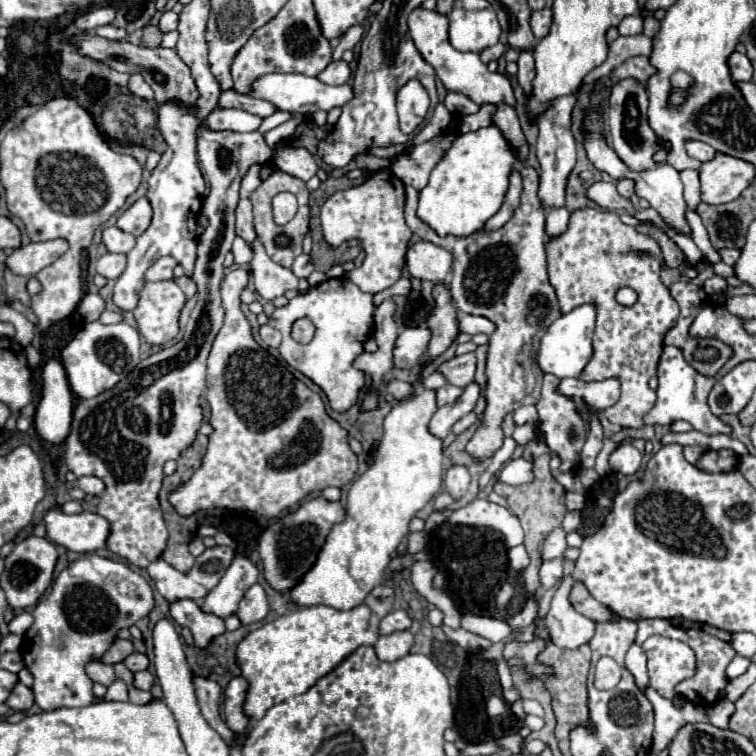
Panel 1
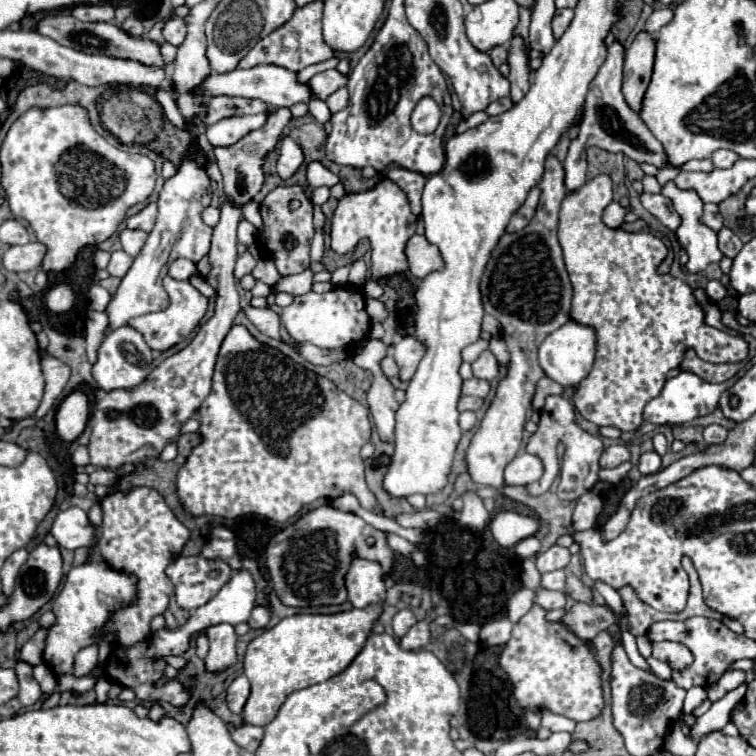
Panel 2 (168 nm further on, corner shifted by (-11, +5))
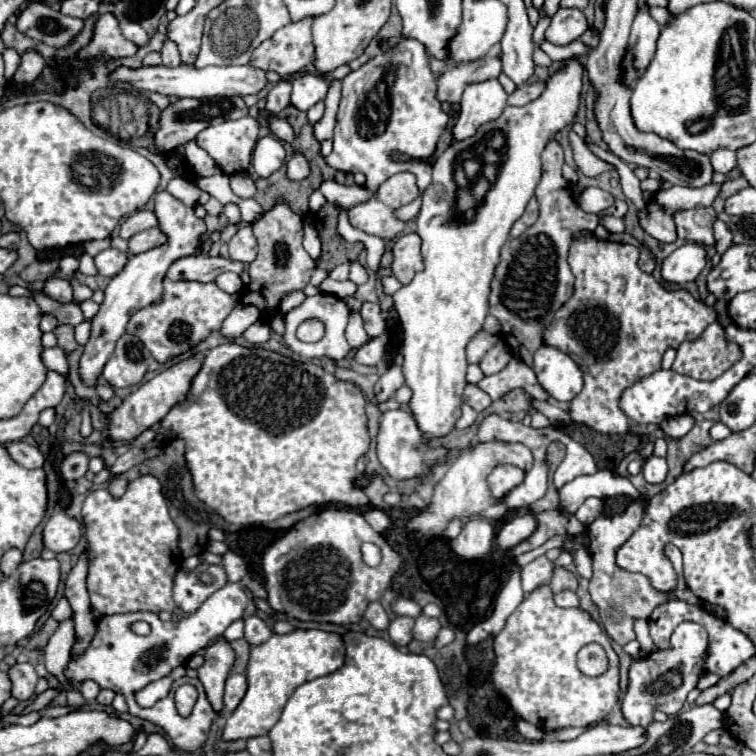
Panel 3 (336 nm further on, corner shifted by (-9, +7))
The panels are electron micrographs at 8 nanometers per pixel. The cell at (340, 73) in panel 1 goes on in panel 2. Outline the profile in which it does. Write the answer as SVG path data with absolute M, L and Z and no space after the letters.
M325 70L321 74L315 74L309 80L311 90L315 90L315 98L325 100L329 94L339 90L341 86L347 86L347 76L341 74L339 70Z

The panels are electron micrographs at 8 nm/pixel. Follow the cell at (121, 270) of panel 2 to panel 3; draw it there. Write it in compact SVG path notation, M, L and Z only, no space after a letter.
M107 248L95 256L95 266L101 276L115 276L127 264L127 256L115 248Z

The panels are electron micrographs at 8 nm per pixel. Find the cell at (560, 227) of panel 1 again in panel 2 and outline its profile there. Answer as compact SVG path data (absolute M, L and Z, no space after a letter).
M615 42L609 46L607 60L599 68L595 80L589 86L589 94L585 98L585 114L583 114L583 122L579 126L579 134L571 140L567 158L563 162L567 192L579 190L587 182L585 172L587 172L587 148L589 146L615 148L615 152L621 152L635 162L649 162L649 164L655 164L657 168L665 166L665 154L663 154L661 142L651 134L651 130L647 130L643 120L627 106L623 94L621 94L621 80L623 80L623 46Z

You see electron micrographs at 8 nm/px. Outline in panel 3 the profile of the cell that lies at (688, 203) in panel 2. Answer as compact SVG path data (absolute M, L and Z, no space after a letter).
M683 244L673 254L669 254L661 264L661 278L671 284L685 284L695 280L707 264L703 246Z

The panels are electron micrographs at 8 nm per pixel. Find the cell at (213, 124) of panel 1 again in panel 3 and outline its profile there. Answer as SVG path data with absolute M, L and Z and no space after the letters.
M245 116L205 128L195 136L195 142L215 160L223 174L237 174L249 168L257 136L257 120Z

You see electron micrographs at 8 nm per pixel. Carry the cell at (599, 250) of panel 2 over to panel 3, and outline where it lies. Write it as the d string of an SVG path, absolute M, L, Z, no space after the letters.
M587 232L579 234L569 250L569 266L575 276L573 296L555 312L549 326L543 328L543 344L567 352L583 372L585 386L571 400L569 416L603 434L623 434L629 428L629 420L619 410L617 400L621 392L637 382L641 376L649 376L661 368L661 358L667 348L677 348L683 340L695 340L715 320L715 310L695 300L685 290L665 290L651 274L645 274L637 266L639 250L631 244L617 244L599 240Z

